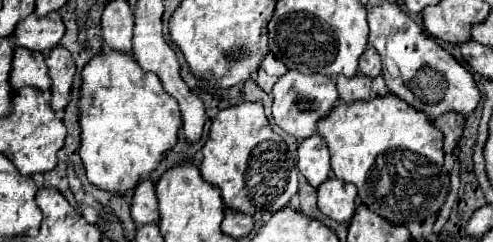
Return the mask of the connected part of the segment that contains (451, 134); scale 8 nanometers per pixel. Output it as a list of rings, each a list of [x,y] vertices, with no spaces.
[[[448,113],[448,115],[434,119],[434,127],[438,127],[444,133],[444,151],[454,153],[460,143],[460,137],[462,137],[464,119],[460,119],[460,115],[456,115],[456,113]]]

